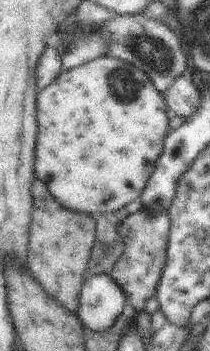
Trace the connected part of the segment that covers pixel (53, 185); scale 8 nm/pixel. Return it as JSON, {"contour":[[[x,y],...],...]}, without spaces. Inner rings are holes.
{"contour":[[[105,56],[64,70],[61,77],[40,92],[40,135],[37,145],[37,175],[69,208],[93,213],[117,213],[145,193],[157,163],[173,132],[168,99],[157,84],[134,63],[115,56]]]}

